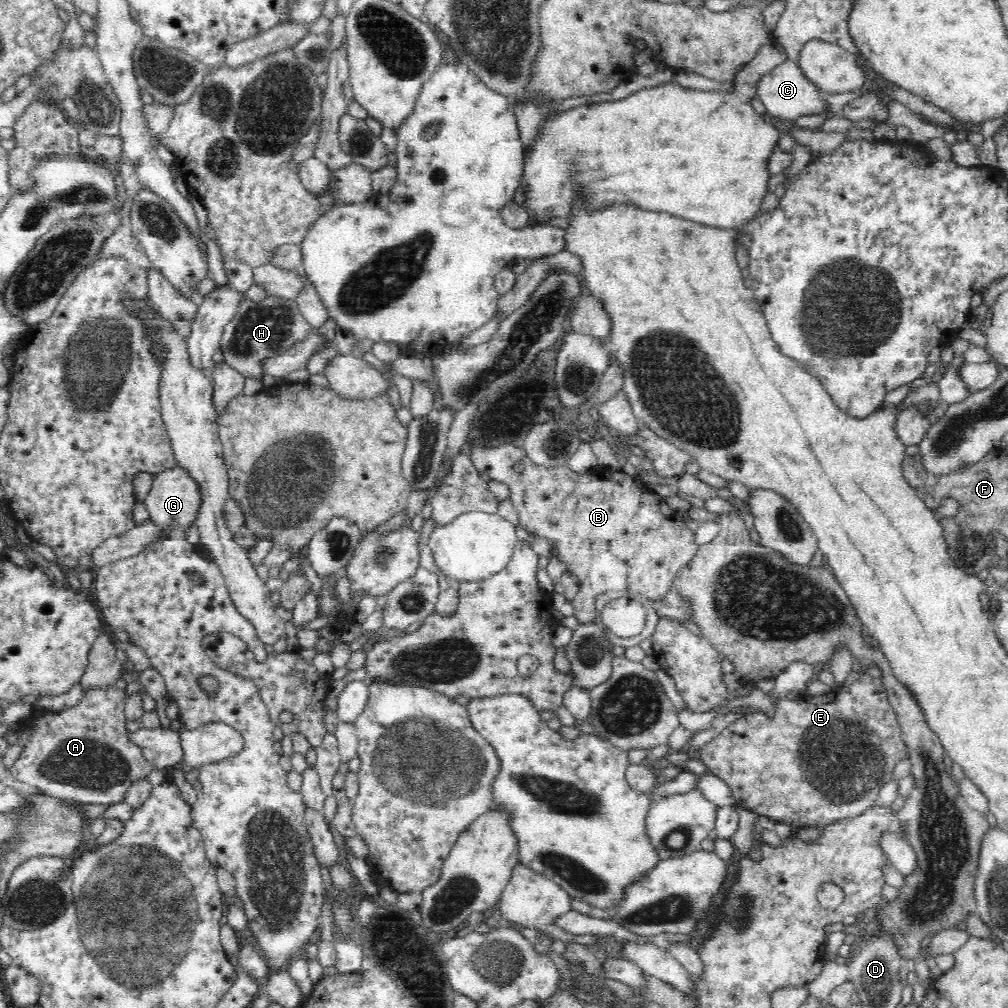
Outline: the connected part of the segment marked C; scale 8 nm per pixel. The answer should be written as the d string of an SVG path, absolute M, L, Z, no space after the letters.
M786 58L780 64L772 67L758 82L757 98L763 102L768 114L781 120L795 120L800 116L828 116L830 104L824 98L816 83L804 76L797 61Z

